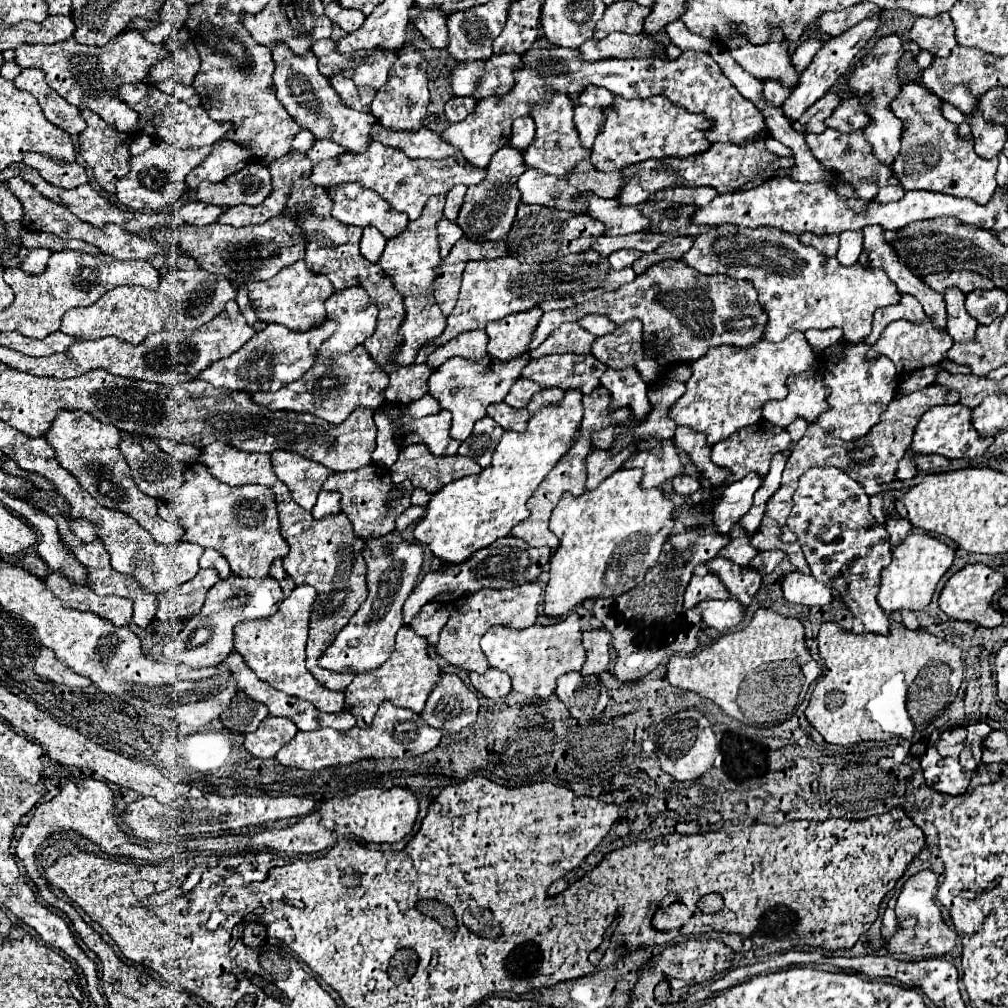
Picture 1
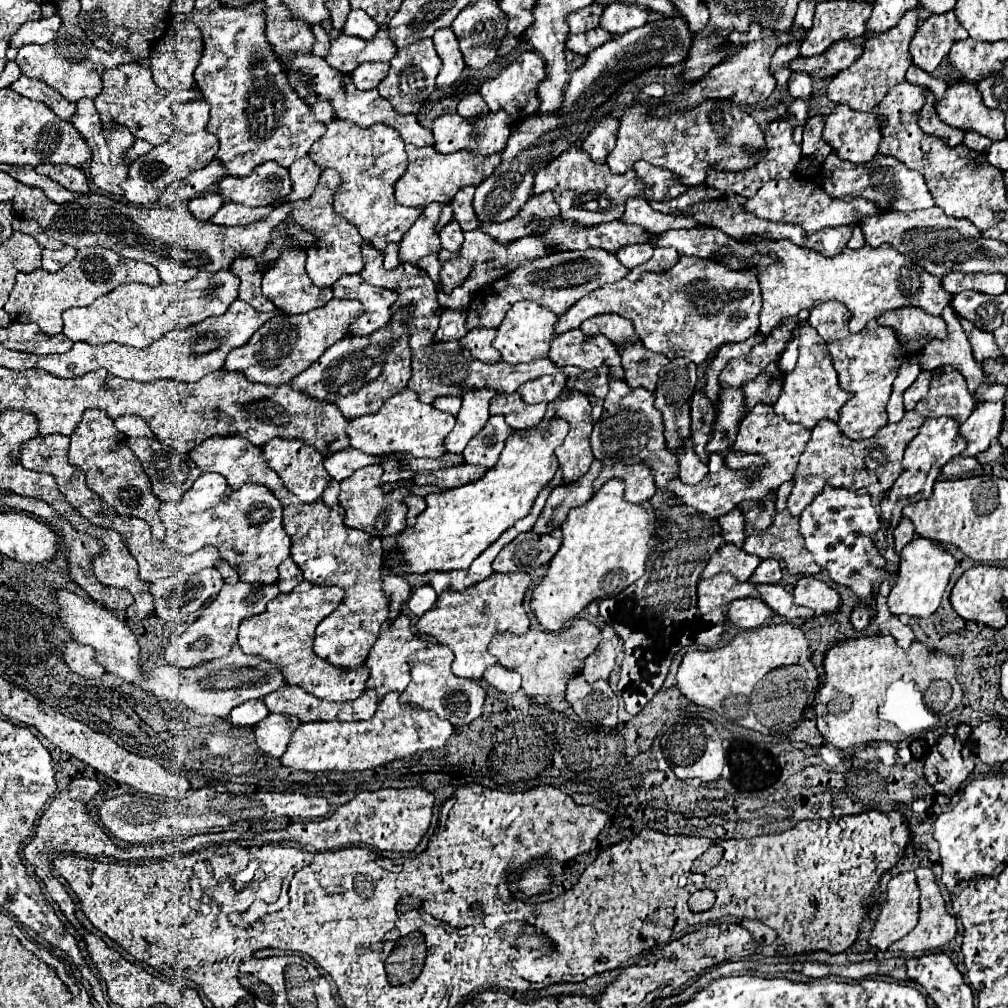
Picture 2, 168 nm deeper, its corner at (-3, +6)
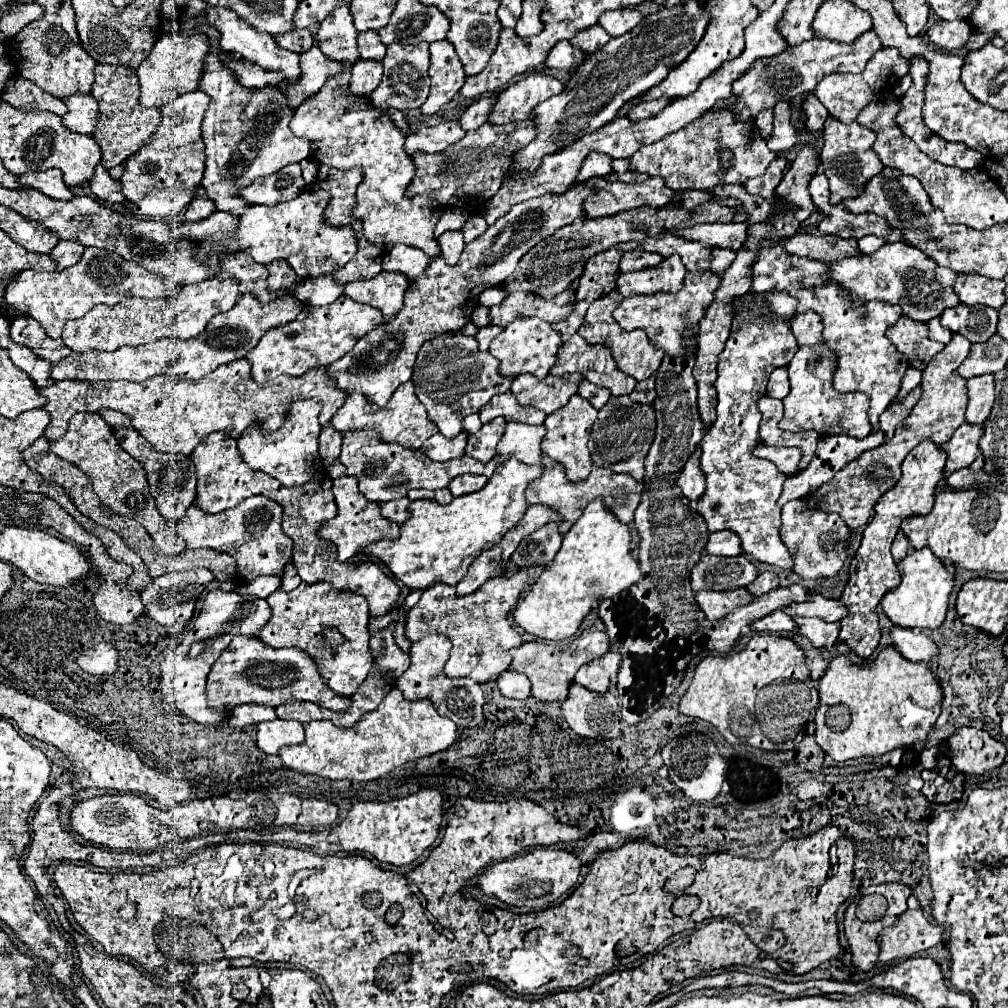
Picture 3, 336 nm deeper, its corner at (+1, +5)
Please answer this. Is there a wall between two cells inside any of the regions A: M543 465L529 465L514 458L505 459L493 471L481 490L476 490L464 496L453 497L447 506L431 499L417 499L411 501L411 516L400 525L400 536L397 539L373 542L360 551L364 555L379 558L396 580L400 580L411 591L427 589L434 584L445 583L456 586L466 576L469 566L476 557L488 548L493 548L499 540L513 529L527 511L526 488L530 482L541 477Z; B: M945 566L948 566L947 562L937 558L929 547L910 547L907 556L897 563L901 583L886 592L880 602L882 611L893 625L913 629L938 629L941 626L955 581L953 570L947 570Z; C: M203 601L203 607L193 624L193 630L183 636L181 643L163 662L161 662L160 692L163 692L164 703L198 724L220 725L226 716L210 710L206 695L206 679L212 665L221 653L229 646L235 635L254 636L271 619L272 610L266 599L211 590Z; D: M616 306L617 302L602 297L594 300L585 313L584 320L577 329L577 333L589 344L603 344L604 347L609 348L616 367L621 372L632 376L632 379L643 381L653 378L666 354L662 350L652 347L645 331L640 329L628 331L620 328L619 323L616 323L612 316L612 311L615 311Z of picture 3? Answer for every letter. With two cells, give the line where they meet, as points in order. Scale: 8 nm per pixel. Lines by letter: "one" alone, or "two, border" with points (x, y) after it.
A: one
B: one
C: one
D: one

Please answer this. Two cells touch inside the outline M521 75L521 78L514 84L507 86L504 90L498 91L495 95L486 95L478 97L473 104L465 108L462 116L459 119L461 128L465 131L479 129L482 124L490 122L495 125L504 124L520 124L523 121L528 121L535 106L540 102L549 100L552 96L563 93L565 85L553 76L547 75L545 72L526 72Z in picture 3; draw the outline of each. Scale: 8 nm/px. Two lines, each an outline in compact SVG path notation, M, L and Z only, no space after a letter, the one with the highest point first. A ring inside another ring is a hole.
M543 71L526 73L521 75L517 82L495 94L496 102L492 106L490 116L488 116L488 121L491 124L520 124L523 121L528 121L535 106L538 106L540 102L549 100L552 96L563 93L565 85L560 80L557 80L557 78L549 76Z
M486 95L475 99L473 104L465 108L461 119L458 121L461 128L465 131L479 129L482 124L488 122L488 116L490 116L495 102L495 95Z

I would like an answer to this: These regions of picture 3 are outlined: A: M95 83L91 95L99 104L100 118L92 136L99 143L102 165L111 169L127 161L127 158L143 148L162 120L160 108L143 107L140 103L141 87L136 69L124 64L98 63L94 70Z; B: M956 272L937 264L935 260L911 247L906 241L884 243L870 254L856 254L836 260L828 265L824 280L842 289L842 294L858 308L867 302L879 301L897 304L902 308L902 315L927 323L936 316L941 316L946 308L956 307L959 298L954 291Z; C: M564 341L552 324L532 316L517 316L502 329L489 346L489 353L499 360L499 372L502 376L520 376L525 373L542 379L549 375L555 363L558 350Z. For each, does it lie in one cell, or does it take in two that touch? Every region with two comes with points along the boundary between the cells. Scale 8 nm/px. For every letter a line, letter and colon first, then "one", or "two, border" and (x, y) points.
A: one
B: one
C: one

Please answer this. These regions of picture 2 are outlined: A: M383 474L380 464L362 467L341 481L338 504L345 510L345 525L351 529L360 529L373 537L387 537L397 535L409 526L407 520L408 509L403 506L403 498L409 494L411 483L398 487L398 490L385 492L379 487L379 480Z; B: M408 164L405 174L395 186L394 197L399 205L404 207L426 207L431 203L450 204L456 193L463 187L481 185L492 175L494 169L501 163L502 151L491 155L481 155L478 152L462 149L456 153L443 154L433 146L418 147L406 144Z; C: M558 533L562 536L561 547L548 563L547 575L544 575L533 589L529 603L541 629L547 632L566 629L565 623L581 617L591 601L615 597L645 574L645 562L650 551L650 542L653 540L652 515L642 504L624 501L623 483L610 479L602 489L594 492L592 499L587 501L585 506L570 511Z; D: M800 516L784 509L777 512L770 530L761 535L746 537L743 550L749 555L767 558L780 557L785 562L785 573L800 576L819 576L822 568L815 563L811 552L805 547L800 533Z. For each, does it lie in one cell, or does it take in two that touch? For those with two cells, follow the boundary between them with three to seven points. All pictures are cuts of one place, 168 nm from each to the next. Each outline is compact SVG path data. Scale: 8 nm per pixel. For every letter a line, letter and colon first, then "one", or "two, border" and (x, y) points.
A: one
B: one
C: one
D: one

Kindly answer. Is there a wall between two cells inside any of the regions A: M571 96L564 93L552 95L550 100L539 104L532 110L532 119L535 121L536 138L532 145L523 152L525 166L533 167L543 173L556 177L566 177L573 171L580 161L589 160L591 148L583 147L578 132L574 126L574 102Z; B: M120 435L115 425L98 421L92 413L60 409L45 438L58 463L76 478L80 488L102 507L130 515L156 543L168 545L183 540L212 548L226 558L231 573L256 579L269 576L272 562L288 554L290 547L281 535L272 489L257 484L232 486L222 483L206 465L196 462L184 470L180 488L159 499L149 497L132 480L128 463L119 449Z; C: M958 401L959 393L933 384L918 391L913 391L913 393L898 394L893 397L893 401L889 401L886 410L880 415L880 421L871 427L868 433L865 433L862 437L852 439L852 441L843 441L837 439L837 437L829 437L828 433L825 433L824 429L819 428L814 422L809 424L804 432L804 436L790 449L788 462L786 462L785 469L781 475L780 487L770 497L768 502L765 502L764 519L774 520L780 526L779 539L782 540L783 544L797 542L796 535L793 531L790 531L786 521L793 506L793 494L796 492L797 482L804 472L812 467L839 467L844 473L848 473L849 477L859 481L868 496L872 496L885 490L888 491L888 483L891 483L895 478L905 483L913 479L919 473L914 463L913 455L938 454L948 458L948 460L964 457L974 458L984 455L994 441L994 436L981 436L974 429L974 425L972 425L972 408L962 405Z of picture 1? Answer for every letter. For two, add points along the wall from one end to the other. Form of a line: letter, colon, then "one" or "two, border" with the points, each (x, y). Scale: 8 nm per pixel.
A: one
B: two, border (157, 499), (156, 511), (165, 520), (174, 521), (180, 525), (183, 529), (181, 539)
C: two, border (957, 402), (936, 404), (919, 419), (914, 427), (909, 447), (899, 460), (896, 477)

